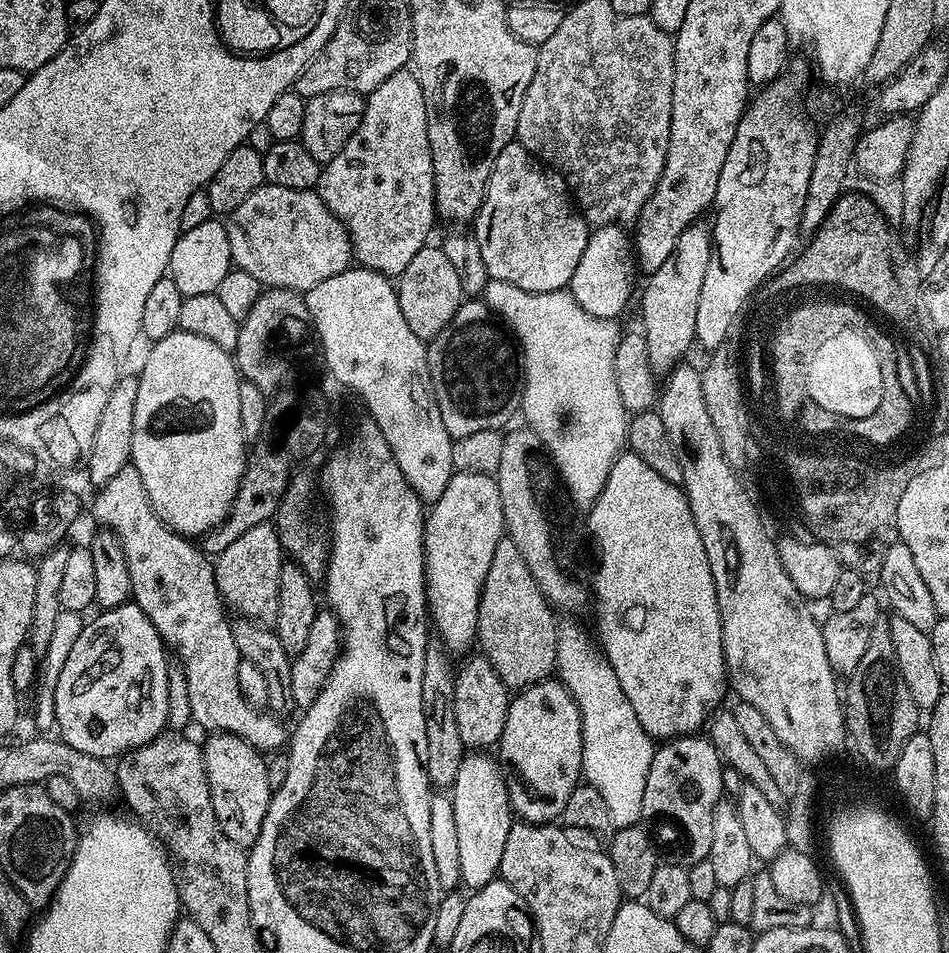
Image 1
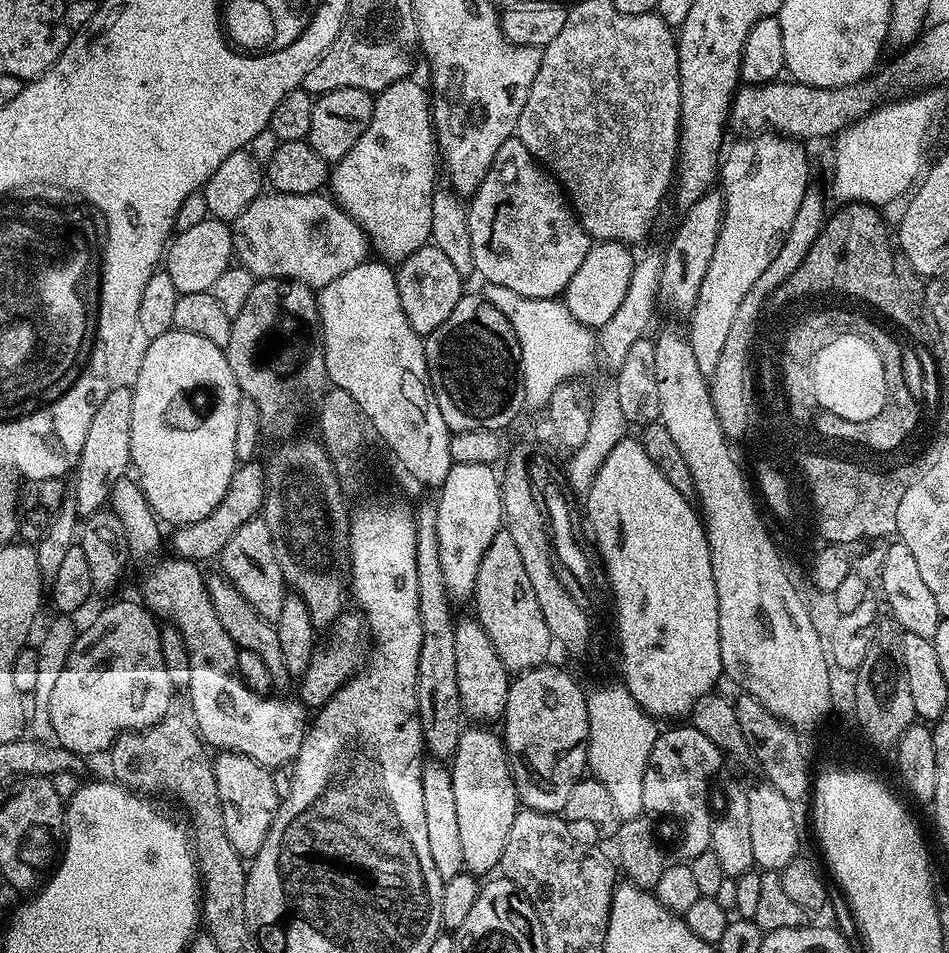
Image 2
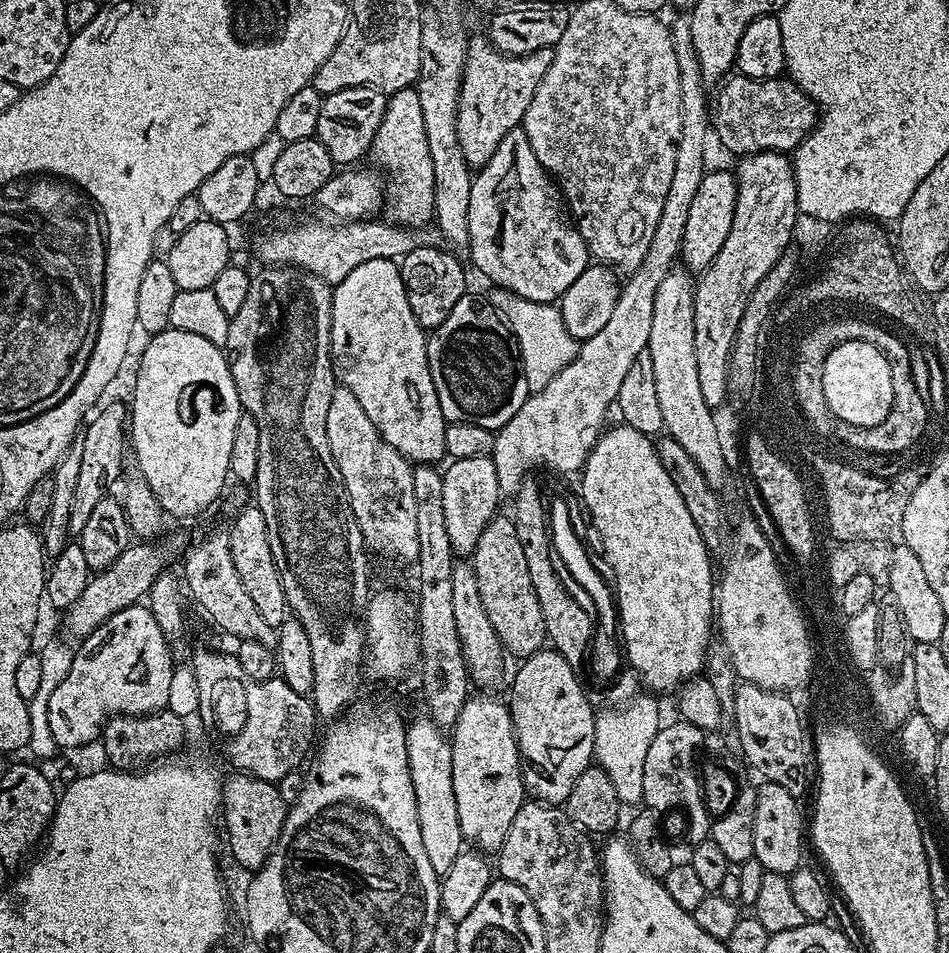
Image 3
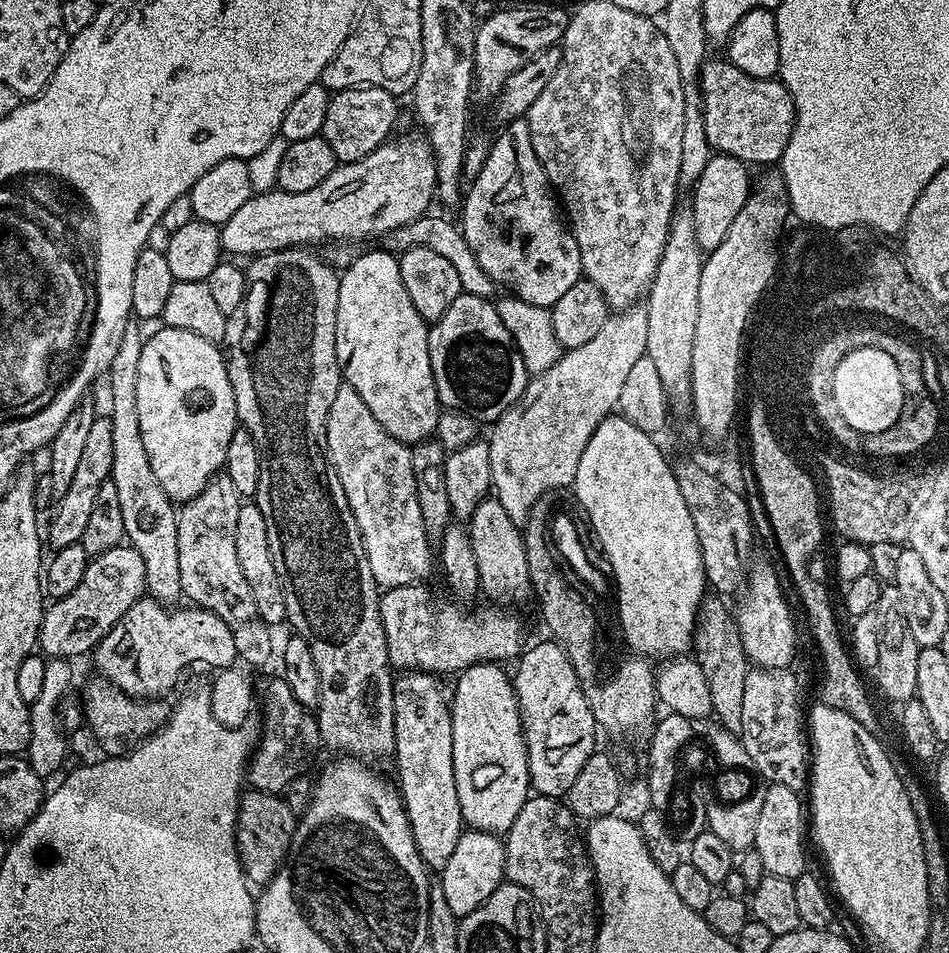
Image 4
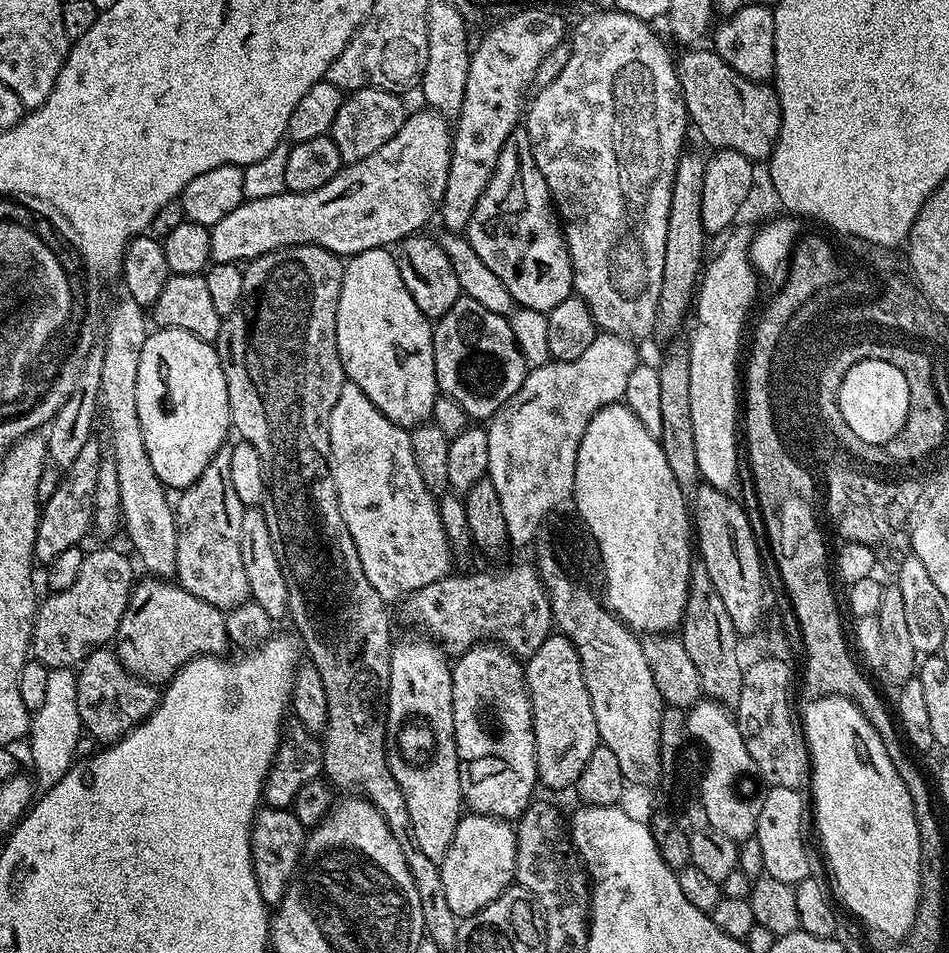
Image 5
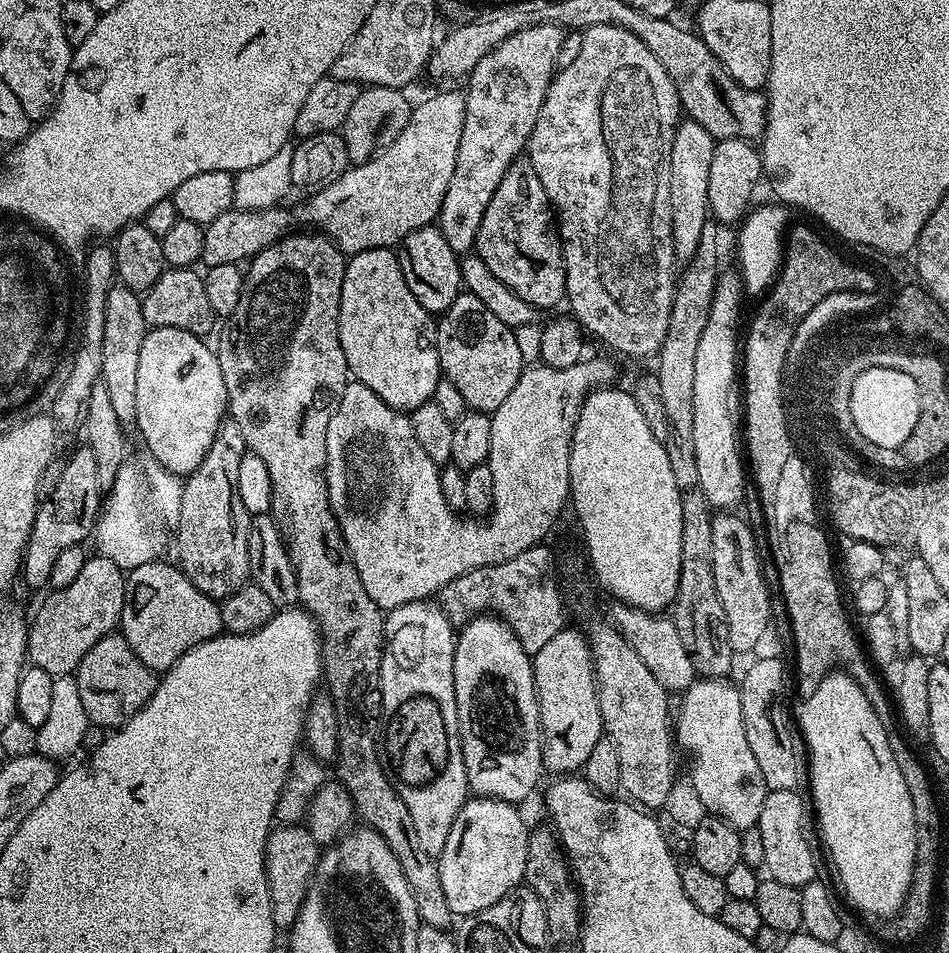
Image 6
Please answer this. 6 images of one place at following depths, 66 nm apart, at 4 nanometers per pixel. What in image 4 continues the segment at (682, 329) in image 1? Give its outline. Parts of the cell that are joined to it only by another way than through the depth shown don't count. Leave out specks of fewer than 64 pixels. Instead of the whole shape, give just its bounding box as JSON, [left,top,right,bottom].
[690,154,754,253]

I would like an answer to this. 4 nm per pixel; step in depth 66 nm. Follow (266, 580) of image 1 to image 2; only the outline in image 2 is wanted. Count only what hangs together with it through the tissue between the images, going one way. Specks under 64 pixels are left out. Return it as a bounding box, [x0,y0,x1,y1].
[219,518,286,622]

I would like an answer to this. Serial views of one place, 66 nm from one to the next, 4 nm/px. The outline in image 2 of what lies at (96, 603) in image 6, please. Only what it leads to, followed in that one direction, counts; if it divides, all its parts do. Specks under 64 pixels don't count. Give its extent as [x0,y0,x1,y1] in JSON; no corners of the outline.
[172,462,264,561]

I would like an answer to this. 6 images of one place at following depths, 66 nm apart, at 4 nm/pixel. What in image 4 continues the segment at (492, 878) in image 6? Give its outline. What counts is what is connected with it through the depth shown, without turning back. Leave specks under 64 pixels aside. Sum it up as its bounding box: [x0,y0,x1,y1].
[438,830,505,918]

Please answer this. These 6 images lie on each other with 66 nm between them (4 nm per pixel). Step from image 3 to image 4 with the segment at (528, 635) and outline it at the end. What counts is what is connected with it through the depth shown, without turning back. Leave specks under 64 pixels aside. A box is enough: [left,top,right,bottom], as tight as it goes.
[467,494,533,602]

